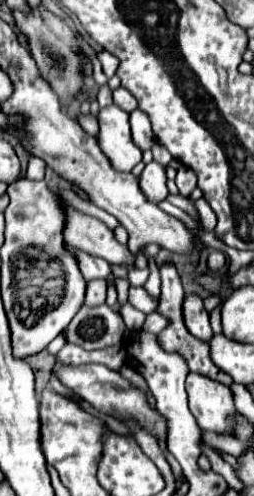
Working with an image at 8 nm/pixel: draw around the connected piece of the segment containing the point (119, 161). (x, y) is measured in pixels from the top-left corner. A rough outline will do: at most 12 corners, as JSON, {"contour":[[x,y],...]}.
{"contour":[[98,111],[96,141],[110,165],[138,177],[142,151],[132,143],[128,113]]}

